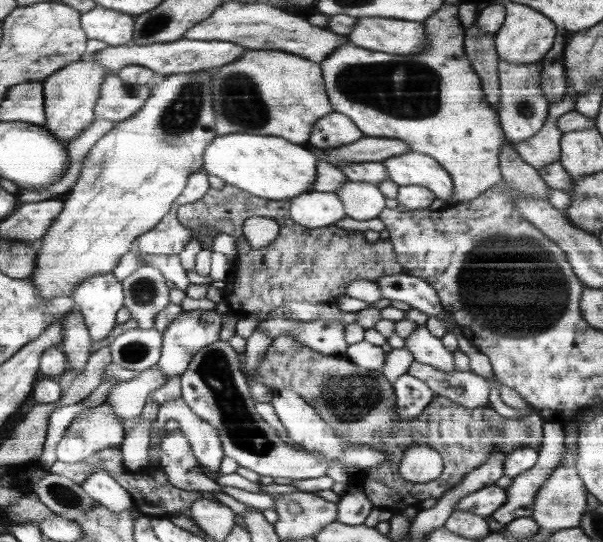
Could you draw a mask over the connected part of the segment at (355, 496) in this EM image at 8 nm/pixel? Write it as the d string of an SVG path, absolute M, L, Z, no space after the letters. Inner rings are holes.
M349 485L347 492L339 499L337 521L351 526L363 525L373 508L361 486Z

